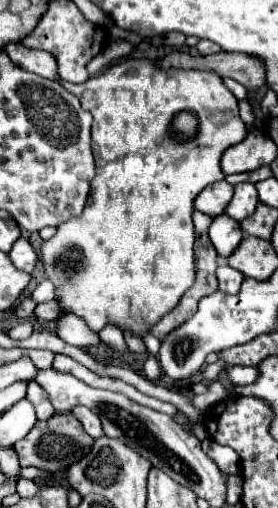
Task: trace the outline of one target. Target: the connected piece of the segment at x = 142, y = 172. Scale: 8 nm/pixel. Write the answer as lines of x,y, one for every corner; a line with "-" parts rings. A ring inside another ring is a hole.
124,60
124,62
118,62
110,68
106,68
102,74
88,78
82,84
70,84
70,82
61,78
58,79
58,82
62,86
66,86
66,90
70,90
74,96
78,96
82,106
86,110
90,110
92,116
94,116
94,122
92,122
92,152
94,152
94,160
96,160
96,176
94,176
92,186
90,186
90,194
88,194
88,202
84,206
84,214
80,214
80,218
70,218
68,222
62,222
58,226
56,234
52,238
44,240
42,246
40,246
40,256
42,256
46,280
50,280
56,286
56,302
60,306
60,316
76,314
78,318
84,318
84,322
88,324
88,328
92,332
100,332
106,324
114,324
120,330
130,330
136,336
144,336
150,330
150,326
154,326
168,310
172,310
178,304
178,300
182,298
182,294
192,286
192,282
194,282
194,224
192,224
194,198
208,184
224,178
224,172
220,168
220,156
226,148
242,142
248,134
248,128
238,116
238,100
224,86
222,78
214,72
204,72
204,70
160,72
160,70
156,70
156,66
150,60
-
178,112
190,112
198,118
198,136
190,142
180,142
178,144
178,148
182,148
180,152
176,152
176,140
170,134
170,122

